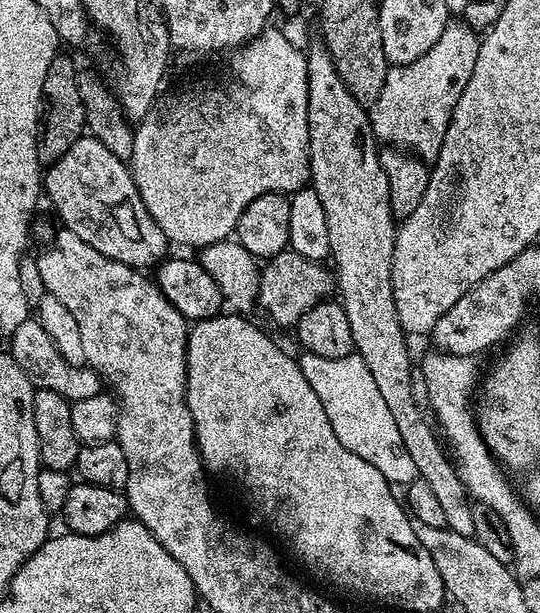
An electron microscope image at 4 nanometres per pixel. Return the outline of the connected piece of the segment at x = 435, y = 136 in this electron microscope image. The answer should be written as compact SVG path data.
M450 20L444 32L440 32L440 40L436 40L424 56L403 66L391 65L386 72L384 88L380 88L380 96L368 110L375 139L382 144L393 144L423 160L437 158L440 144L444 144L444 132L448 132L452 112L460 100L460 92L464 92L468 76L472 76L472 68L476 65L479 41L475 27L462 20Z

